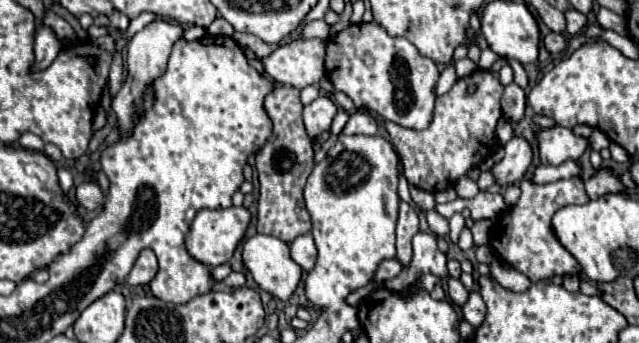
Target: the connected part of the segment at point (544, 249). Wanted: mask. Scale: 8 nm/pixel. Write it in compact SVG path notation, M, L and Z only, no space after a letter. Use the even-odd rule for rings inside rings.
M569 178L549 184L535 184L531 180L523 180L519 202L513 208L509 208L505 216L497 221L498 224L491 230L489 246L503 262L523 272L531 282L549 280L557 274L577 276L581 274L581 264L557 240L551 226L551 218L563 206L585 202L589 202L589 196L585 194L581 178Z

